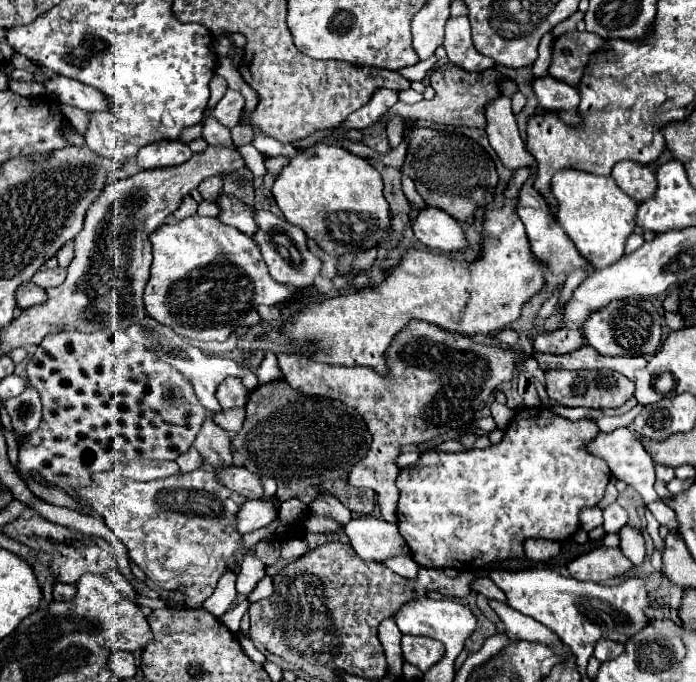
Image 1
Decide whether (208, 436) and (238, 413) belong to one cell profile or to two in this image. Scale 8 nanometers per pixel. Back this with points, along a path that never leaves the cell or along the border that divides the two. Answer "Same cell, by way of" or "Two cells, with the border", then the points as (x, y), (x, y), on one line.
Two cells, with the border (213, 415), (214, 422), (216, 422), (218, 426), (221, 426), (222, 428), (224, 428), (224, 430), (227, 430), (232, 435)

